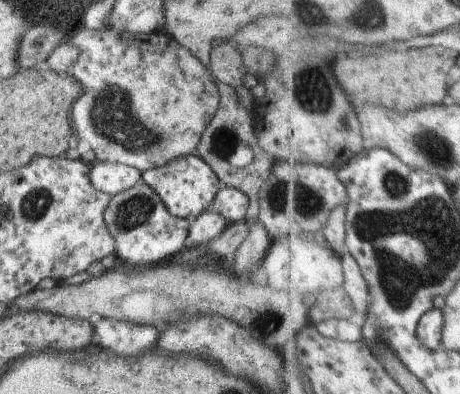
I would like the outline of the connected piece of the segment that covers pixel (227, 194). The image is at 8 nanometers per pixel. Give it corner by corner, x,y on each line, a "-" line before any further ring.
220,186
211,200
210,209
222,215
228,223
245,219
248,202
244,192
232,186

